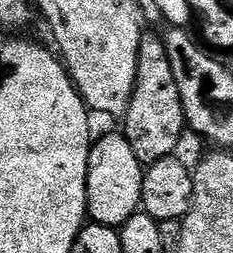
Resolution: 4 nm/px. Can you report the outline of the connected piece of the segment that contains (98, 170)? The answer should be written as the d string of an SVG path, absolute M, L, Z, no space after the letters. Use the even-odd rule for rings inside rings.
M125 133L106 134L95 141L88 156L88 180L86 181L86 213L91 223L120 228L142 205L142 176L144 163L136 160L132 144Z

